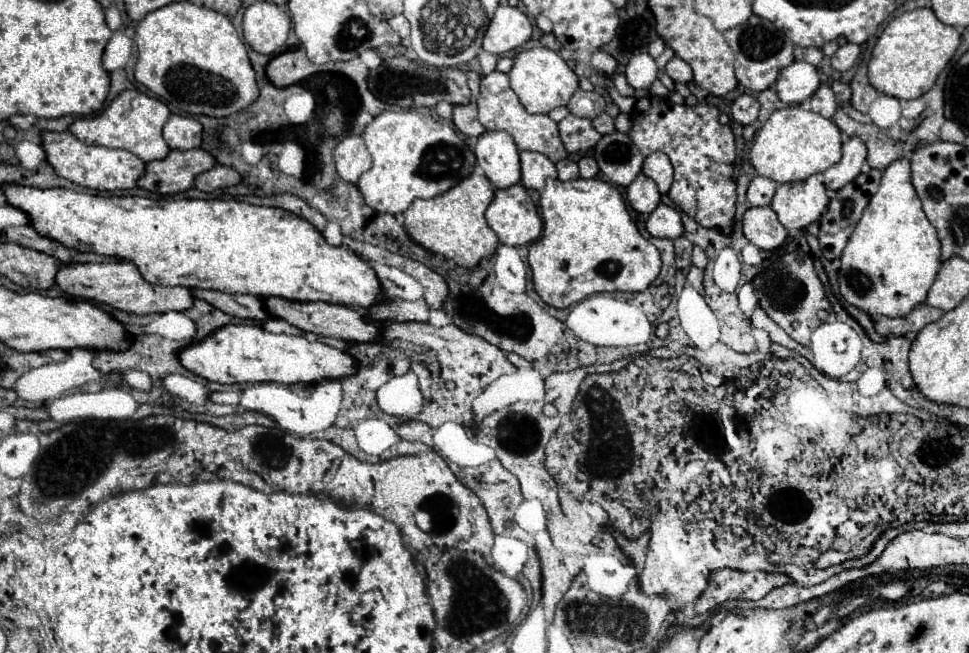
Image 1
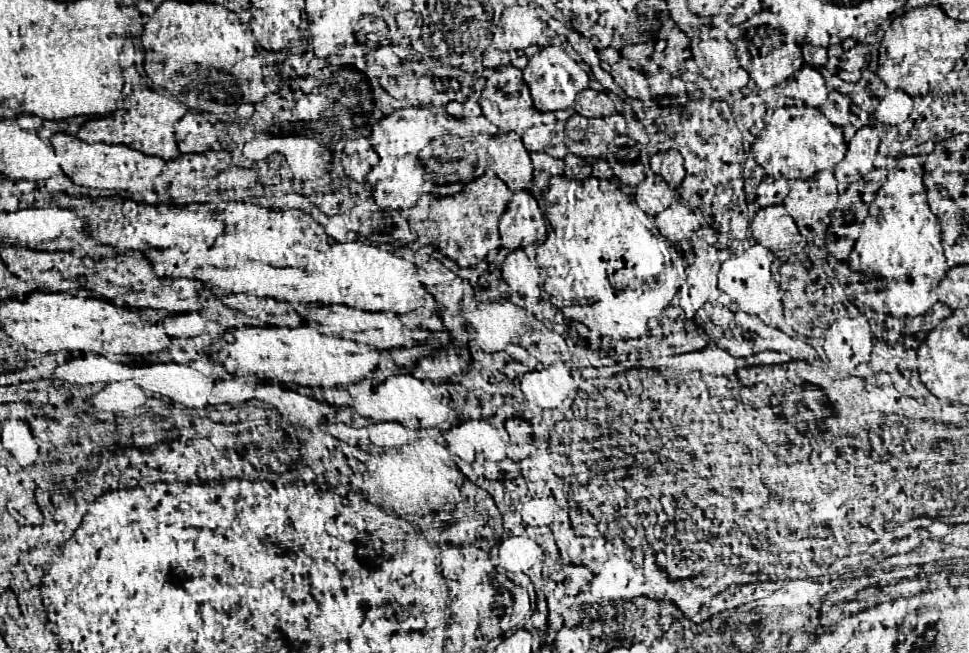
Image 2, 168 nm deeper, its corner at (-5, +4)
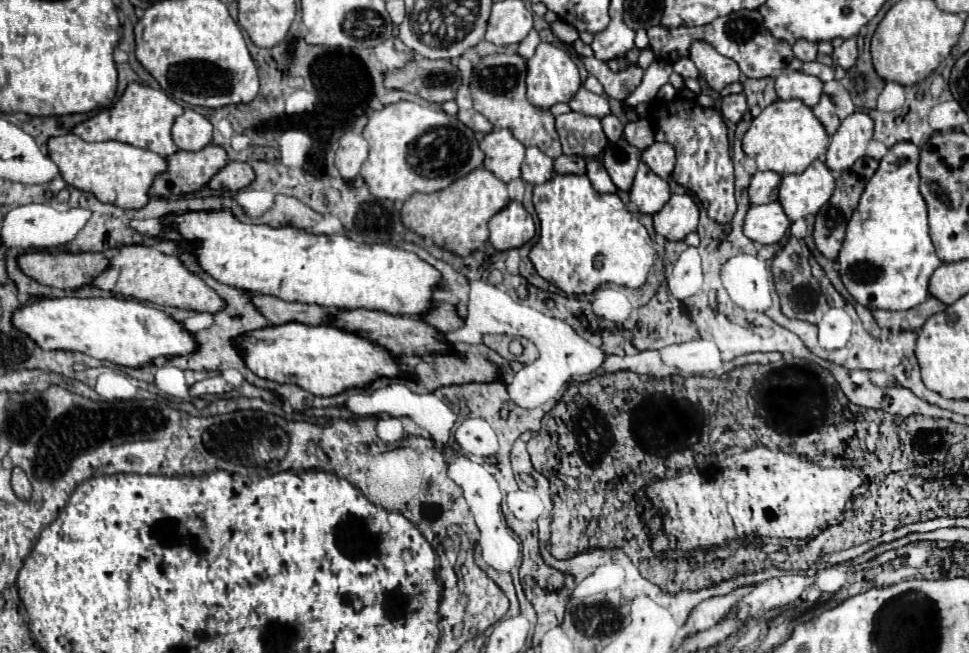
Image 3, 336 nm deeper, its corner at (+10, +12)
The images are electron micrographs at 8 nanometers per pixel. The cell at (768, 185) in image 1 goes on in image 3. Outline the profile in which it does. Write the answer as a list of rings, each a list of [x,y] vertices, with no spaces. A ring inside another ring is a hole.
[[[758,171],[758,173],[754,173],[752,181],[750,181],[750,187],[748,187],[750,201],[756,203],[756,205],[776,201],[780,181],[782,181],[782,175],[774,173],[774,171],[764,171],[764,173]]]

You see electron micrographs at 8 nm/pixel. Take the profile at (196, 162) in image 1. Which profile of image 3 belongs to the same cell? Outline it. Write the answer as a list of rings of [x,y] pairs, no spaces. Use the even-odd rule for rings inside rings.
[[[212,143],[202,151],[176,151],[166,157],[168,169],[154,179],[150,195],[170,197],[198,191],[226,161],[226,151]]]

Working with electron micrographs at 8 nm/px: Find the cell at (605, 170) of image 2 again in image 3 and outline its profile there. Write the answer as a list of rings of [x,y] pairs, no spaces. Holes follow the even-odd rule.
[[[598,159],[586,161],[586,175],[592,181],[592,185],[596,187],[596,191],[600,191],[600,193],[614,193],[616,191],[616,185],[610,181],[604,165]]]

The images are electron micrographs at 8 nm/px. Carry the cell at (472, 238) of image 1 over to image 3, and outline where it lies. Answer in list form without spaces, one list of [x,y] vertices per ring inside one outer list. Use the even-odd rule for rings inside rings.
[[[478,167],[436,193],[414,193],[402,205],[402,223],[414,233],[432,239],[434,245],[456,255],[470,255],[488,241],[488,219],[510,203],[506,183],[488,169]]]

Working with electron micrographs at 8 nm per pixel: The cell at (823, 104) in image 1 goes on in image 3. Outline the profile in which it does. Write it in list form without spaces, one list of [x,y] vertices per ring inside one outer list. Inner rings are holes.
[[[822,93],[820,101],[812,107],[812,111],[814,111],[814,115],[820,119],[820,123],[824,125],[826,133],[828,133],[828,135],[834,135],[836,129],[838,129],[838,125],[840,125],[840,119],[838,119],[838,115],[836,115],[836,107],[834,107],[832,99],[830,99],[826,93]]]

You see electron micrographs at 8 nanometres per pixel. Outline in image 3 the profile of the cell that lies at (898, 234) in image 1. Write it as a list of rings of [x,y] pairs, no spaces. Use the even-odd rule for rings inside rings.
[[[902,141],[896,143],[886,157],[880,161],[878,171],[866,183],[866,189],[860,197],[860,203],[848,221],[846,239],[842,243],[838,263],[840,277],[848,293],[864,307],[870,309],[890,309],[890,311],[906,311],[916,307],[918,303],[928,299],[928,279],[934,269],[942,263],[928,235],[928,219],[926,219],[926,203],[918,191],[918,147]]]

